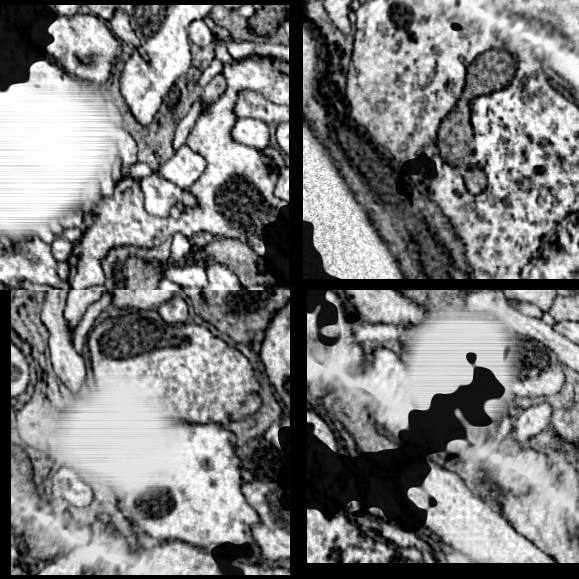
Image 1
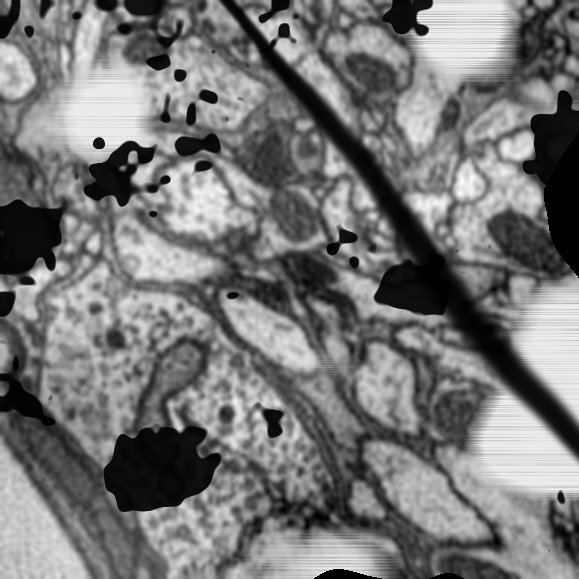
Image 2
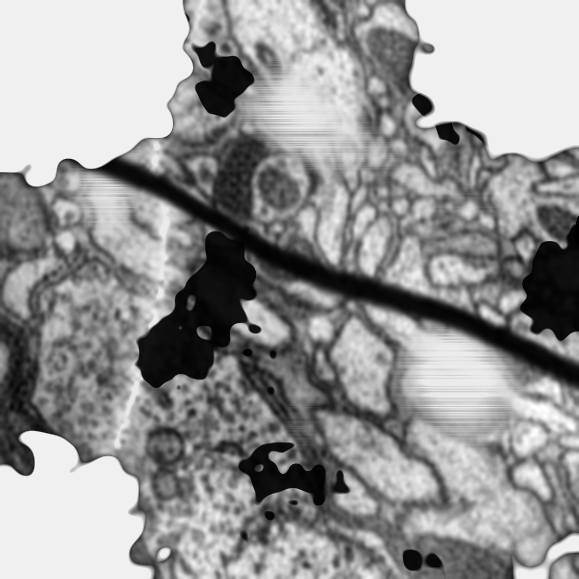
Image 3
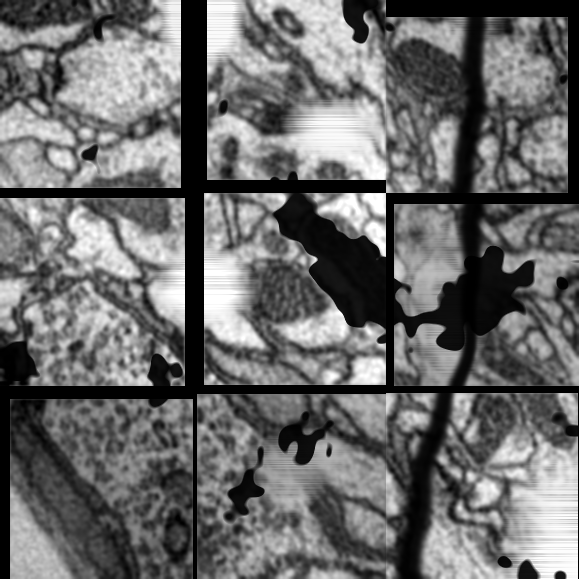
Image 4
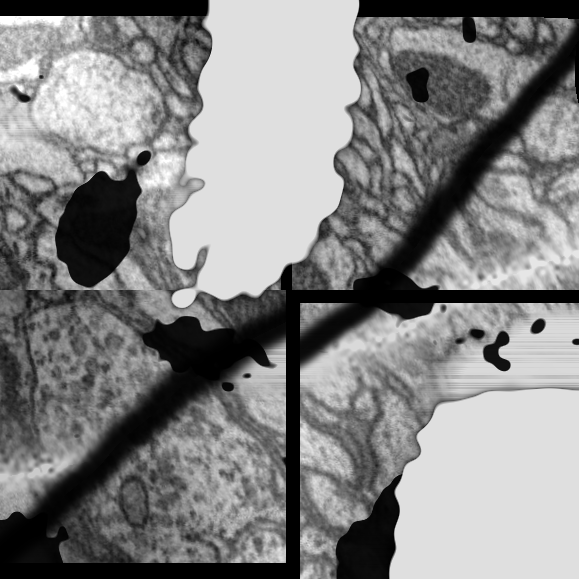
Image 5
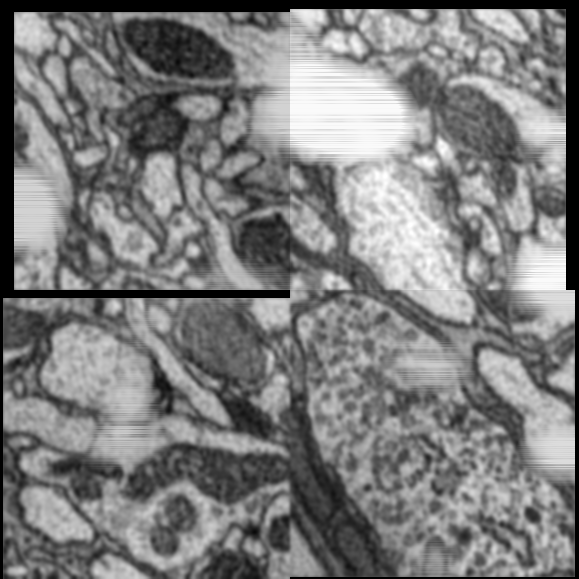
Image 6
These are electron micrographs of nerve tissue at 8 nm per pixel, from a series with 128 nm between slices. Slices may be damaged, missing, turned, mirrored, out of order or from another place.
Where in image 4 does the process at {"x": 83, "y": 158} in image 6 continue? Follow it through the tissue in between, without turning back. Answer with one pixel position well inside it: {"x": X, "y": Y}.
{"x": 410, "y": 183}

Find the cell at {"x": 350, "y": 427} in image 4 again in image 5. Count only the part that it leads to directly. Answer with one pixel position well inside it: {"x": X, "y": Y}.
{"x": 324, "y": 417}

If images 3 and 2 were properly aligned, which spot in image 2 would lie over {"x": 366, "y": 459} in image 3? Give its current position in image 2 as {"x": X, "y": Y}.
{"x": 375, "y": 468}

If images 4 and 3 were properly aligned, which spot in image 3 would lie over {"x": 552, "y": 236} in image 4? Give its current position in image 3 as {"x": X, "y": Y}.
{"x": 561, "y": 228}

